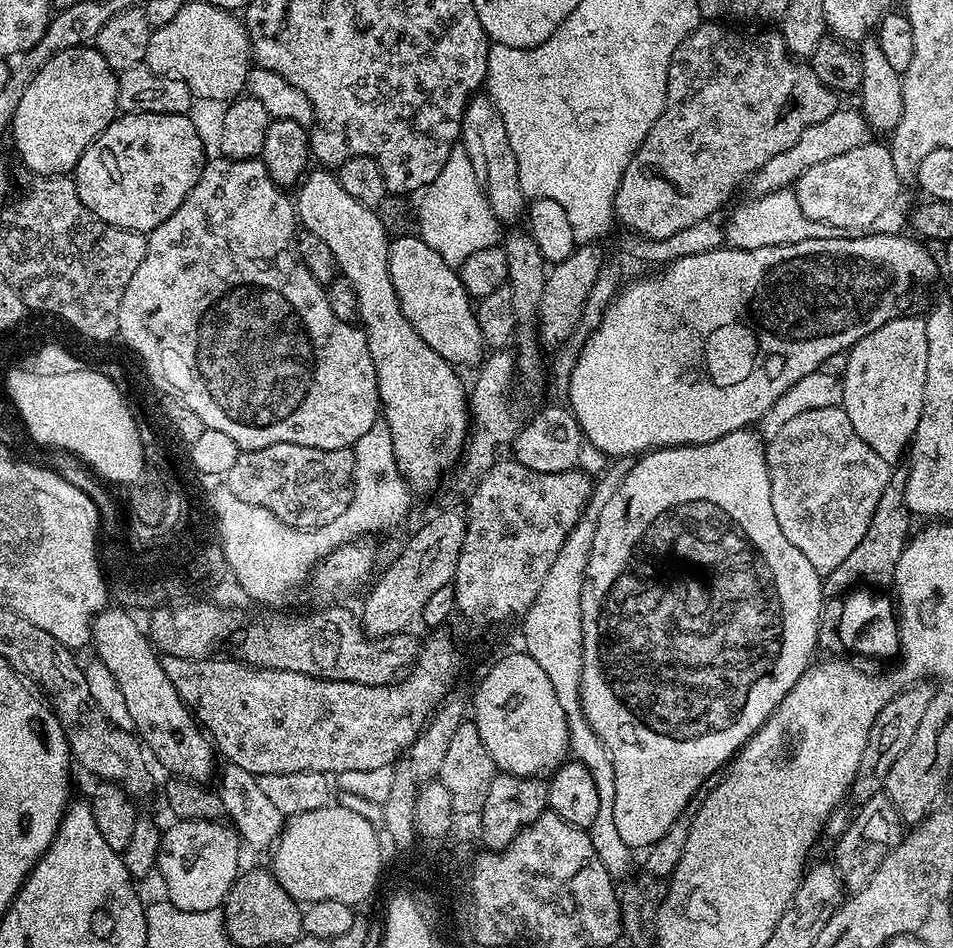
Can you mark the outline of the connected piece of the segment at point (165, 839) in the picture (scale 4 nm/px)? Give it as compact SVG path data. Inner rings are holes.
M176 820L167 829L163 829L160 838L160 850L156 854L156 868L158 876L164 879L164 888L168 891L167 903L191 912L205 912L206 910L217 910L223 905L228 896L230 886L236 881L241 871L240 846L242 839L232 826L216 828L211 820Z

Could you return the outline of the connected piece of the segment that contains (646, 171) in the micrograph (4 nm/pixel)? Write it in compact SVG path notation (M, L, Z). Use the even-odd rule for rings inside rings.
M701 22L674 50L668 71L666 106L662 110L658 122L654 122L654 126L650 126L650 134L646 134L642 146L638 146L630 166L626 166L626 174L622 174L622 182L618 182L618 194L614 198L616 220L624 223L630 231L636 232L632 234L637 237L646 240L665 240L670 238L670 234L678 234L678 230L686 230L686 226L694 226L694 222L702 222L715 217L717 215L715 212L731 198L732 191L743 180L745 183L753 172L766 166L766 162L770 162L770 158L774 158L774 154L778 154L782 150L790 150L790 146L794 146L794 142L798 142L804 128L814 126L818 122L830 118L830 114L836 112L837 93L831 92L820 81L818 74L814 74L811 63L801 62L788 51L788 47L784 45L784 37L780 35L779 31L748 32L745 36L739 36L738 33L731 32L730 29L724 27L728 26L721 26L716 22Z

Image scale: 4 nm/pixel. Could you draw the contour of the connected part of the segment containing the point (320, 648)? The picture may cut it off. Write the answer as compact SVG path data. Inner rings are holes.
M324 608L321 612L308 612L305 616L288 616L285 620L276 620L270 624L256 624L248 632L248 637L244 640L244 648L253 656L251 659L255 661L261 668L277 668L278 670L290 670L298 674L306 674L307 676L316 676L319 680L353 680L359 684L390 684L397 679L405 670L411 669L418 659L418 640L411 636L411 631L396 632L392 636L382 636L376 639L369 636L364 631L364 626L359 615L356 616L348 608Z

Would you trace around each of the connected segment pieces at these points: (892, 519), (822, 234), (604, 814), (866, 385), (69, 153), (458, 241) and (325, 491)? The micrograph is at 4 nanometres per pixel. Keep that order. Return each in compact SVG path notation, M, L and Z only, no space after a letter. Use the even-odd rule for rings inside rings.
M898 466L893 469L890 482L886 484L883 494L878 500L877 509L874 510L874 516L871 518L871 525L867 527L866 534L862 536L861 542L858 542L858 546L842 562L842 565L835 567L825 577L822 584L825 595L845 596L860 587L870 588L872 593L885 593L886 587L892 581L897 560L901 556L911 533L912 516L905 506L907 477L908 472L905 467Z
M791 187L783 188L777 192L771 192L765 196L751 198L745 204L740 204L728 216L728 224L723 225L724 238L729 248L741 248L742 250L758 250L762 246L774 246L775 244L793 244L803 240L814 238L834 238L838 230L826 222L812 221L802 212L795 191Z
M620 458L616 464L607 469L595 481L592 496L584 507L584 513L578 518L574 530L562 542L554 564L546 573L546 582L542 582L542 590L528 611L522 617L524 623L523 651L527 652L538 666L542 666L546 678L550 678L550 686L554 686L554 695L562 705L562 714L566 714L563 727L568 734L571 759L577 760L586 770L590 770L590 778L594 778L594 787L598 789L598 818L594 818L590 835L594 842L594 850L598 850L598 858L602 858L602 866L612 877L620 878L628 872L632 864L633 849L622 842L614 827L614 762L612 749L608 748L602 738L594 732L594 726L586 718L580 701L580 679L582 678L582 658L584 657L584 635L582 634L582 582L588 565L588 555L594 546L594 530L598 522L598 514L602 514L602 506L614 498L614 490L623 482L630 464L627 459Z
M916 314L899 316L886 326L878 326L874 334L866 334L846 353L848 361L842 377L844 403L842 405L850 426L866 446L873 448L884 460L896 462L905 455L911 445L912 435L918 430L918 418L922 418L924 391L926 390L926 322Z
M94 46L54 54L28 80L10 129L20 160L37 177L63 176L76 171L82 154L118 115L118 73Z
M450 150L446 166L442 166L438 178L434 178L434 182L423 189L419 197L420 208L418 204L415 209L420 239L430 246L430 250L442 254L444 261L453 266L460 265L474 250L497 247L502 236L501 225L490 210L478 182L470 180L468 167L466 164L454 164L454 150Z
M278 442L262 450L241 451L238 462L230 466L226 490L250 506L270 510L282 522L295 528L321 528L350 506L354 454L352 448L318 450L294 442Z

